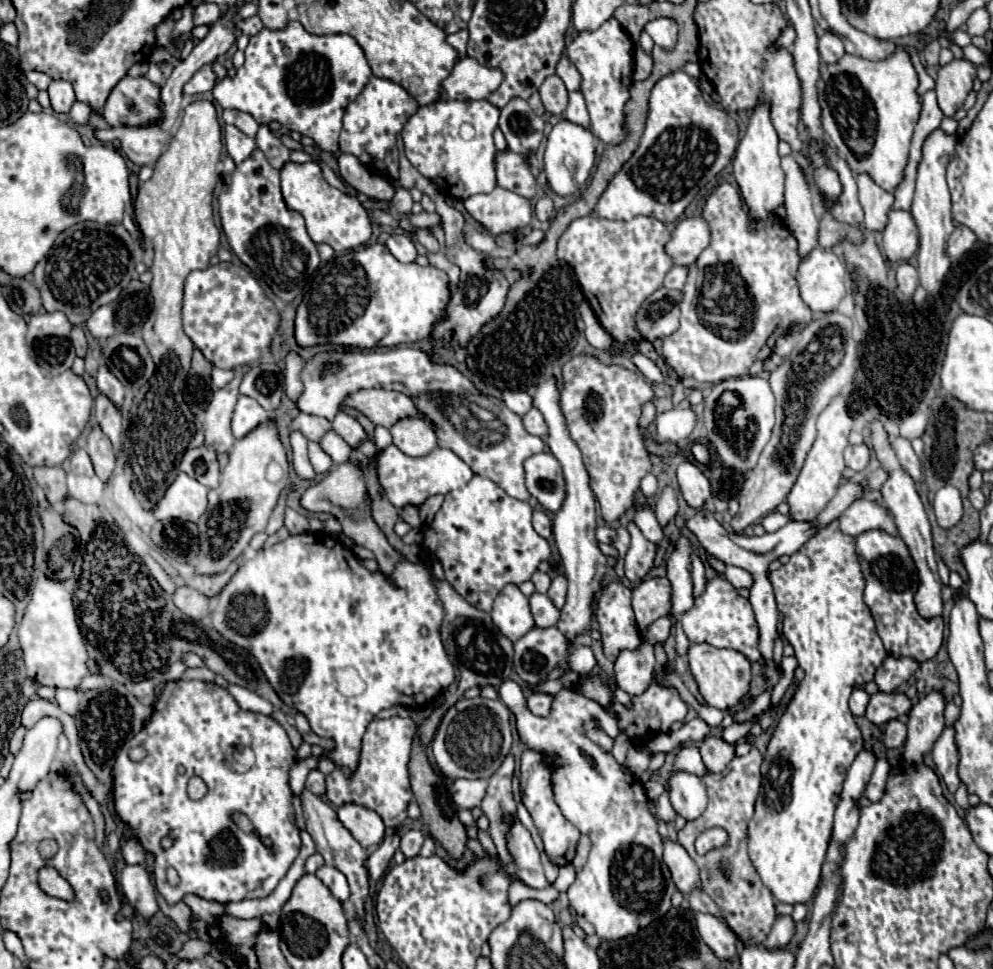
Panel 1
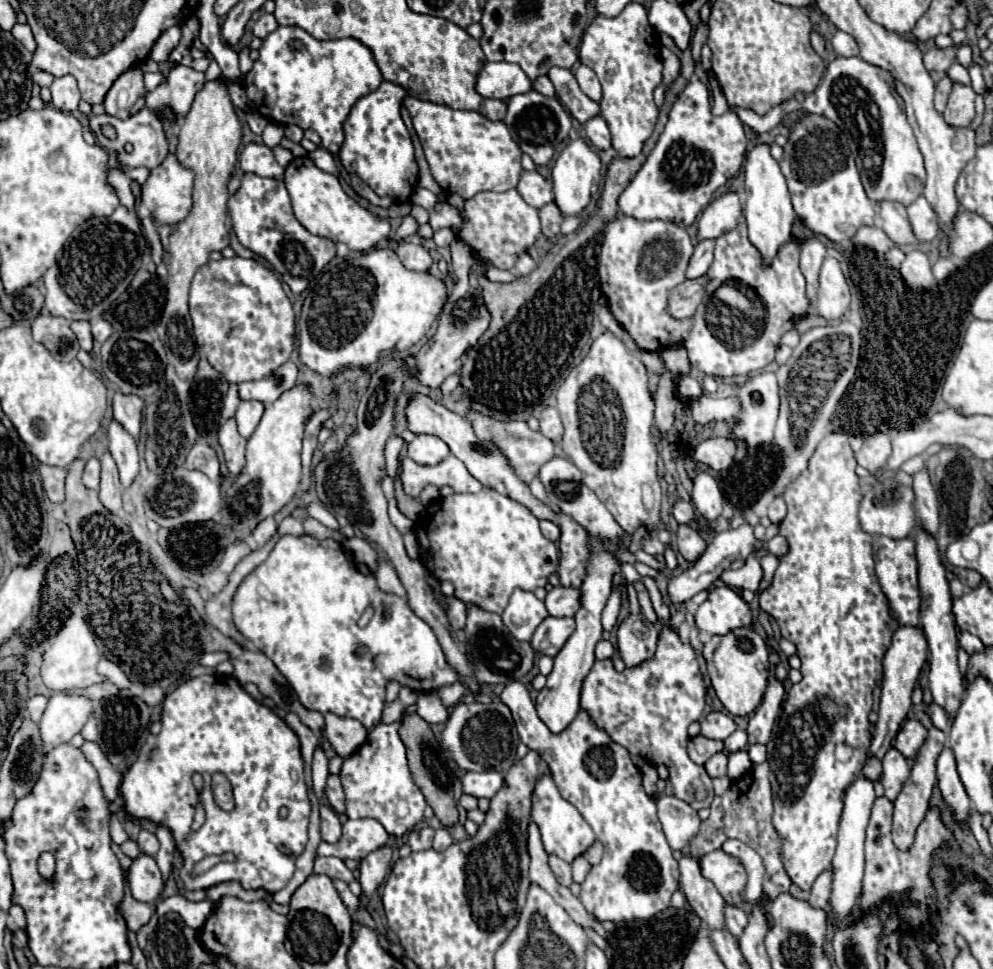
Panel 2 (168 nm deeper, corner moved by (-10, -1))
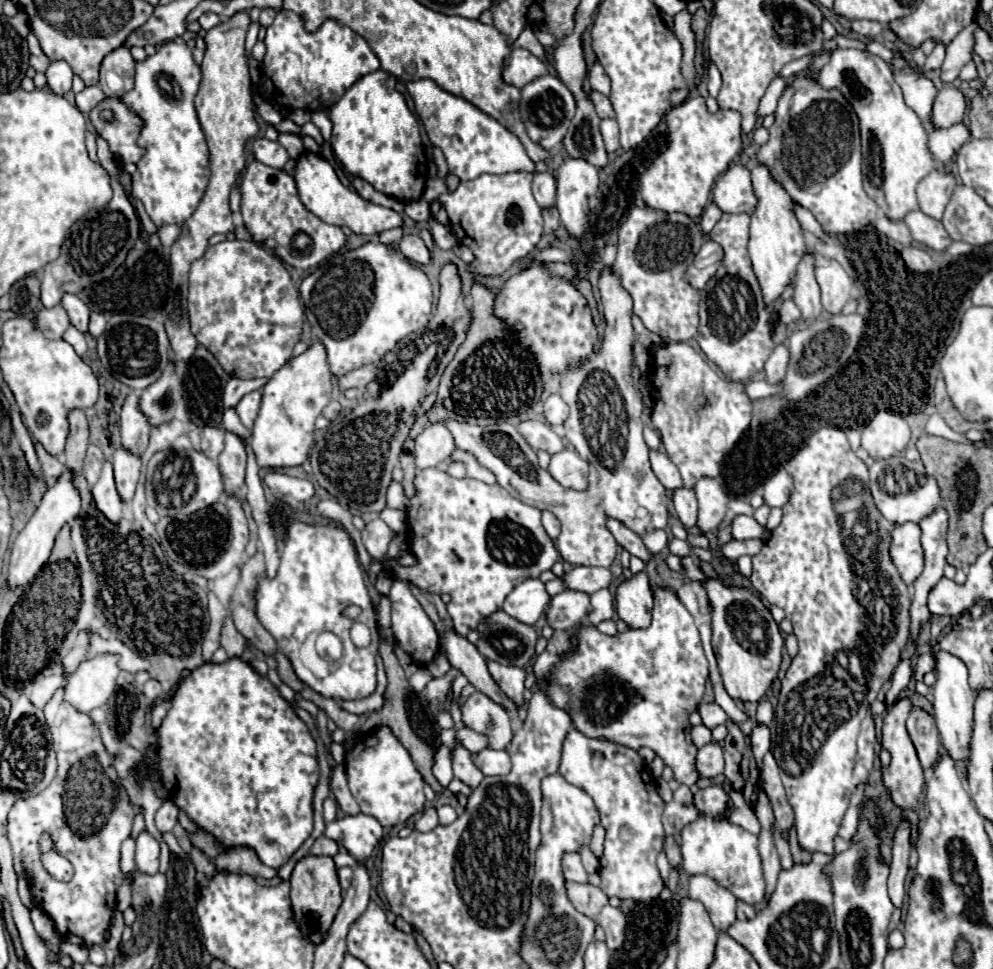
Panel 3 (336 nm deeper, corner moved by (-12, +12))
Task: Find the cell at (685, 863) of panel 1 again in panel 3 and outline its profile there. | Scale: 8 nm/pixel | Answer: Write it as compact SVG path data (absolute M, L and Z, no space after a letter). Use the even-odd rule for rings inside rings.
M690 875L688 895L706 907L716 929L726 931L736 921L736 897L714 879L706 875Z

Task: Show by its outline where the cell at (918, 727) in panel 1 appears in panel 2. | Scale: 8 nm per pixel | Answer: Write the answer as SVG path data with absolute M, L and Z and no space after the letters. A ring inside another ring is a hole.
M932 726L932 728L928 730L928 738L926 738L922 750L918 752L918 756L916 756L916 760L914 760L912 774L910 774L910 778L906 780L904 790L900 792L900 796L898 796L896 802L894 802L892 840L894 840L894 846L896 846L898 850L908 850L908 848L912 846L916 828L918 828L918 824L922 822L922 818L926 816L926 812L928 812L928 800L930 800L932 788L934 788L934 784L936 784L936 758L938 758L938 754L942 752L942 748L944 748L944 734Z

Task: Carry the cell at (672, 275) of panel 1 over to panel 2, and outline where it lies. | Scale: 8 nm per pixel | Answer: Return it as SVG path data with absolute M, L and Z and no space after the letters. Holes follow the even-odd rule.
M702 240L694 246L694 254L690 258L686 278L700 278L702 274L708 272L712 264L712 250L714 250L714 240Z

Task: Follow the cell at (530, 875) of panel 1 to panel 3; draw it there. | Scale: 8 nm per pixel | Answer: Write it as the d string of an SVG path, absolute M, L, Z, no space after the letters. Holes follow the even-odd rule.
M564 853L562 871L564 871L564 877L568 881L576 881L576 883L586 883L588 881L588 875L582 867L582 861L580 861L578 853Z

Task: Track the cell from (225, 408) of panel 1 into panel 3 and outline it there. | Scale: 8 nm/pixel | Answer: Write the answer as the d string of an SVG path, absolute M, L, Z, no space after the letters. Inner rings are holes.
M226 431L226 447L218 457L228 495L240 493L246 475L246 441L232 431Z

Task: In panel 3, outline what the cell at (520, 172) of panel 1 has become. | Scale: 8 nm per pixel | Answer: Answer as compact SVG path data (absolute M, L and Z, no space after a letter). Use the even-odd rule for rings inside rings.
M536 171L532 179L532 193L540 207L552 207L556 199L556 179L552 173Z

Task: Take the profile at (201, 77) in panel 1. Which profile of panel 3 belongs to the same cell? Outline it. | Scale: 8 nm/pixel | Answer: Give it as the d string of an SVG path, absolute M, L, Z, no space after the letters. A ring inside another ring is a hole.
M168 41L162 47L158 47L158 51L152 57L148 57L142 63L136 63L136 85L130 93L122 97L122 101L130 105L144 121L138 145L146 149L146 155L138 161L138 171L132 177L132 197L144 203L156 227L170 223L182 225L196 211L208 185L208 147L194 109L194 97L198 93L198 85L200 85L200 67L194 63L192 51L186 47L186 43Z

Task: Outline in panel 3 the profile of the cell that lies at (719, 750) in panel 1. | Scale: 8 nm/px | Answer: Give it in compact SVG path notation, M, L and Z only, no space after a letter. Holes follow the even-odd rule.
M712 741L700 747L698 757L696 757L696 767L700 769L700 775L704 777L714 777L722 773L724 771L724 749L720 747L720 743Z

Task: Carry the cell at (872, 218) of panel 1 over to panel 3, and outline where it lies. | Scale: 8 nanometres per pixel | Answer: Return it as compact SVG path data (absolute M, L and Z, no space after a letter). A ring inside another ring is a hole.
M910 211L904 217L904 223L908 225L912 239L918 243L928 245L930 249L936 251L946 251L946 247L952 243L952 239L948 237L944 225L928 215L924 215L922 211Z

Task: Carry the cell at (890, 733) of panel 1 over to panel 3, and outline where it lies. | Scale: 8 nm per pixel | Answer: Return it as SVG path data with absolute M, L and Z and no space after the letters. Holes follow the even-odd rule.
M912 707L908 721L906 721L908 735L916 747L918 759L924 769L932 767L938 759L938 749L940 749L940 739L938 739L938 729L934 723L934 717L926 713L920 707Z

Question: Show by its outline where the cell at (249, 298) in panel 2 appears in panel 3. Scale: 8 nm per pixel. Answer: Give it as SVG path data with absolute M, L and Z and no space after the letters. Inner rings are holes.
M222 241L212 245L204 257L192 263L190 291L188 291L188 315L192 333L220 361L222 369L232 377L272 377L292 355L294 345L300 341L304 309L298 299L298 291L282 265L282 261L268 253L254 241Z

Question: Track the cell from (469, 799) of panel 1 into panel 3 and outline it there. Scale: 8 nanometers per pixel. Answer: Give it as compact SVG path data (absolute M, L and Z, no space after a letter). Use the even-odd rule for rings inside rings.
M482 749L474 757L474 765L484 775L506 775L512 767L508 753L506 751L494 751L494 749Z

